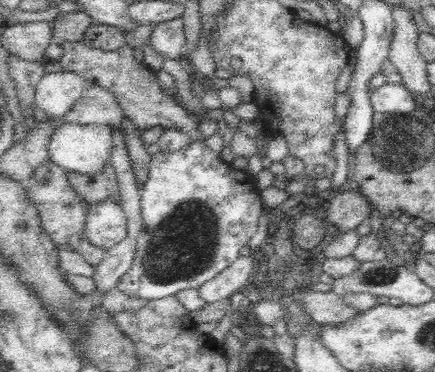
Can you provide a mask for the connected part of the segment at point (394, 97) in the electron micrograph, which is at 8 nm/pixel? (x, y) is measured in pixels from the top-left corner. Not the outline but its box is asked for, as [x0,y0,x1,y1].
[370,82,417,114]

